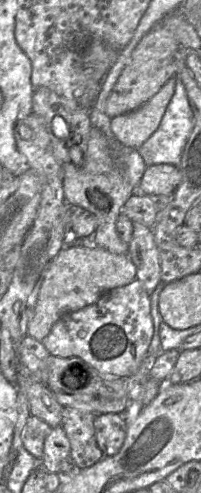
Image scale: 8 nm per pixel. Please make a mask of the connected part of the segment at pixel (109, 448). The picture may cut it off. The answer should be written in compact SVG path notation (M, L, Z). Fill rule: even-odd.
M123 413L96 415L94 428L97 444L104 456L113 456L121 449L128 429L128 419Z

